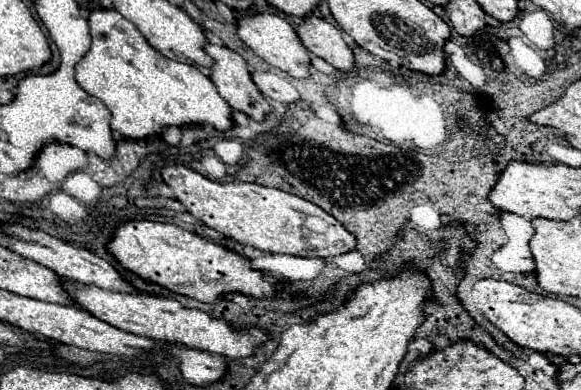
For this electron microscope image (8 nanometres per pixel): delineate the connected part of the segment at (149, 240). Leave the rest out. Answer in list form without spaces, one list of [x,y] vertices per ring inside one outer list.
[[[129,221],[115,229],[109,241],[109,253],[141,279],[151,279],[173,293],[181,293],[203,303],[217,303],[231,291],[251,297],[275,295],[275,287],[261,271],[251,267],[249,259],[173,223]]]

